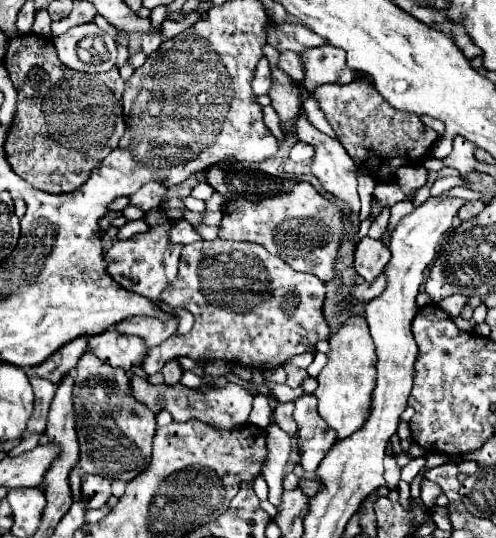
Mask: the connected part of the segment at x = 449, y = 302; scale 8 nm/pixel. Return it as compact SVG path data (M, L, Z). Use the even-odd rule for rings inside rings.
M455 294L446 297L437 305L445 312L449 313L452 318L458 317L466 304L468 298L462 294Z

